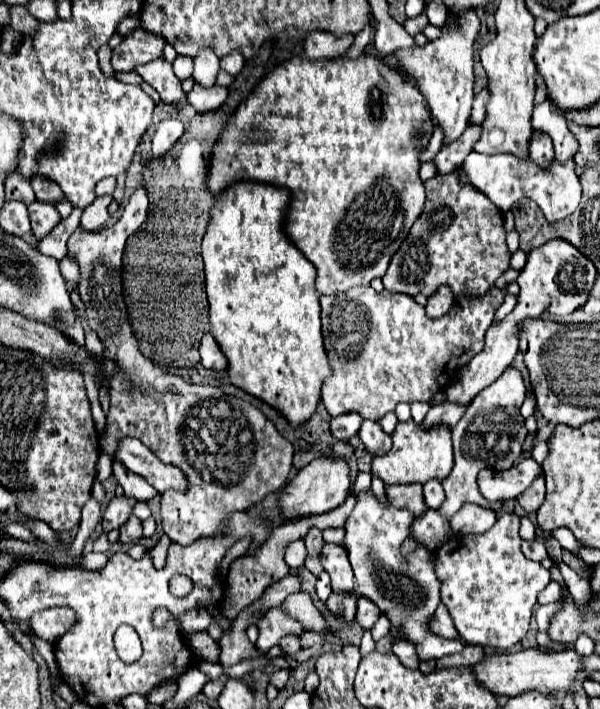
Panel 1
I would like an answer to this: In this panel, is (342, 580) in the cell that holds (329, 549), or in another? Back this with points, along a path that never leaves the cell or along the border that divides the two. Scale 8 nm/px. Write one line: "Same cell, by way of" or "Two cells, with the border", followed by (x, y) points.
Same cell, by way of (338, 563)

